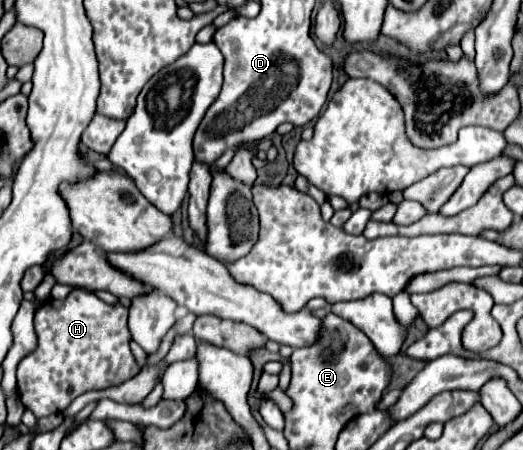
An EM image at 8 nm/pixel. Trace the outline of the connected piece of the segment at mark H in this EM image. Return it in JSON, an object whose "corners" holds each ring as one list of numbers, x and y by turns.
{"corners":[[73,288,73,292,63,300,45,300,35,312,35,334,37,348,17,364,17,390,23,406,37,418,63,412,83,392,119,386,139,374,139,366,129,348,131,332,127,328,127,308,119,302,105,304,85,288]]}

